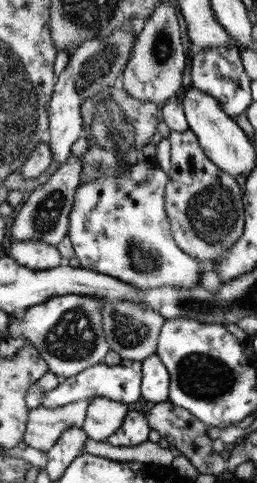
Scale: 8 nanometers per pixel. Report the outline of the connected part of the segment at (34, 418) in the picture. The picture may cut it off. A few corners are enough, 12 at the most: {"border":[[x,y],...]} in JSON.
{"border":[[90,397],[30,409],[23,441],[46,453],[66,429],[83,426]]}

